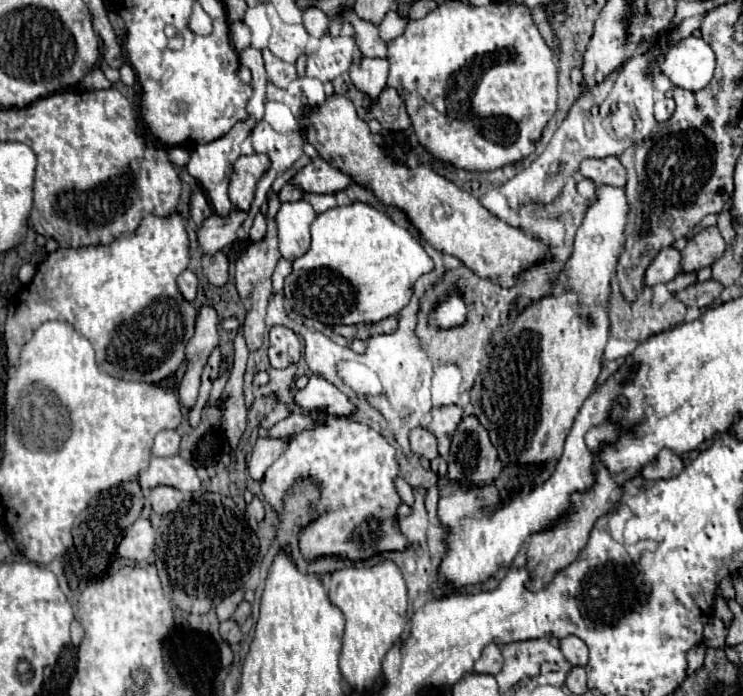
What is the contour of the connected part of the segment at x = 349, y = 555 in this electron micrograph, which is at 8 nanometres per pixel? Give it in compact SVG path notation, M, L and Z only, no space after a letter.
M313 409L309 413L315 427L305 429L293 435L287 443L283 455L267 469L265 477L261 479L261 493L265 501L273 507L277 515L283 513L283 501L287 491L299 481L315 481L319 487L319 499L311 505L309 515L313 515L311 523L305 527L299 539L301 557L307 563L313 563L319 557L339 557L349 561L367 561L373 555L381 555L387 551L405 551L409 541L397 527L397 507L403 503L397 489L395 479L399 477L399 461L395 447L373 427L353 421L349 417L337 417L327 413L325 409Z

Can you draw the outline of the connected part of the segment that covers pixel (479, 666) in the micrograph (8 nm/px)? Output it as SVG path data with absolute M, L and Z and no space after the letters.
M495 643L487 645L483 649L483 655L475 661L473 665L473 673L489 673L489 675L497 675L501 671L503 659L501 659L501 651Z

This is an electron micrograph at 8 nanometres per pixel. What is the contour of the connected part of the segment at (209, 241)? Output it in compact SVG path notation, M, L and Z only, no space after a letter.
M233 209L227 217L221 217L213 213L209 219L205 219L199 235L199 245L203 253L217 253L227 249L237 239L237 229L247 219L247 211Z

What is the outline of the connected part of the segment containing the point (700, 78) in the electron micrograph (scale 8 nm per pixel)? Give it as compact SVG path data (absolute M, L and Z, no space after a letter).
M687 37L667 51L661 63L661 71L677 87L699 91L713 79L715 71L713 49L703 39Z

